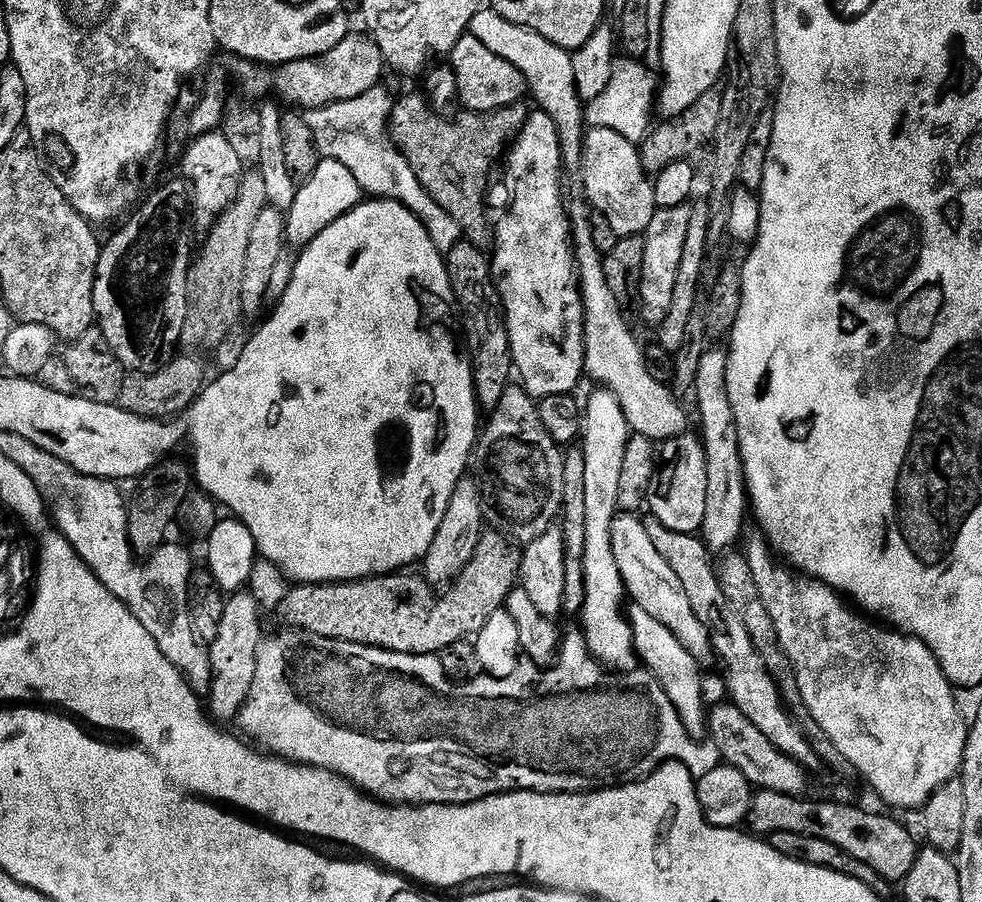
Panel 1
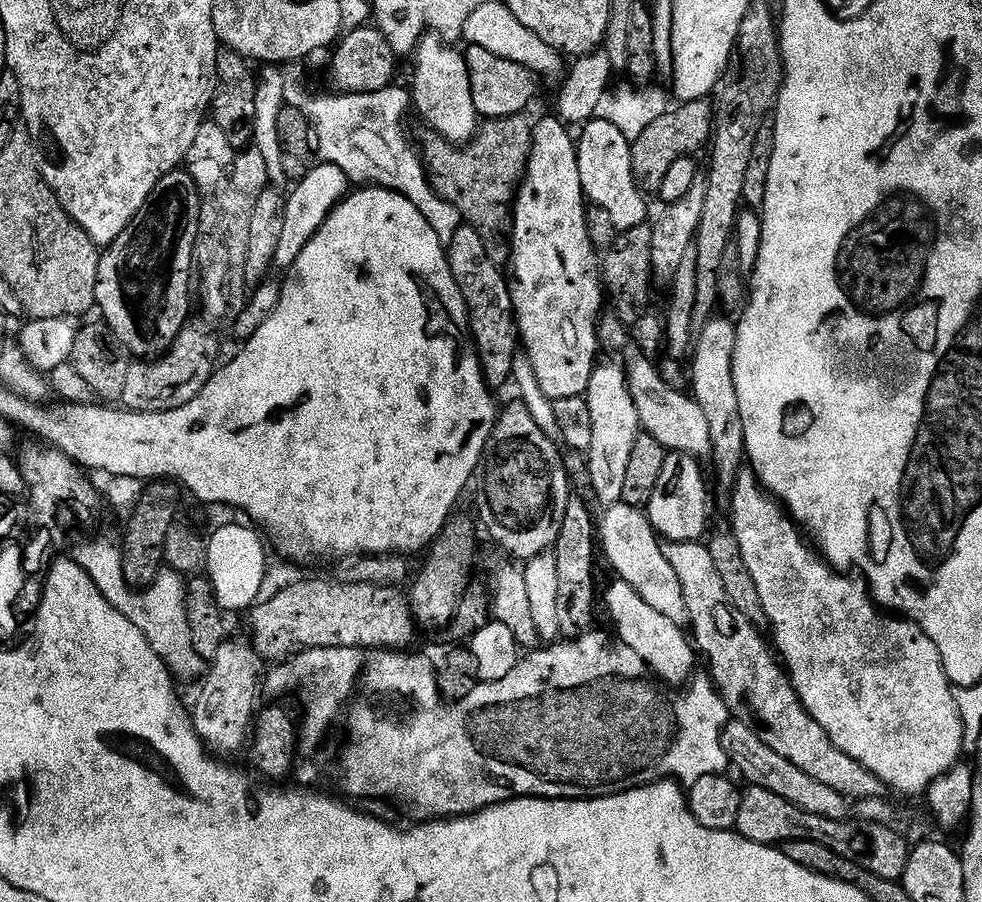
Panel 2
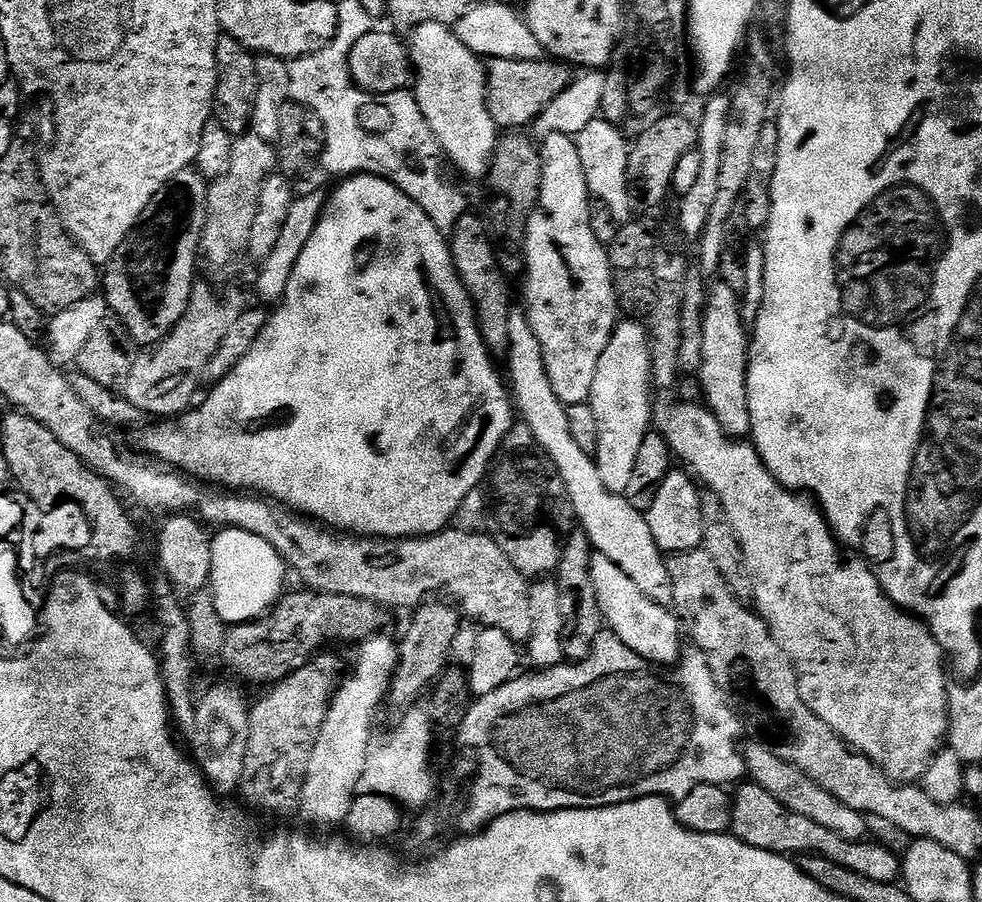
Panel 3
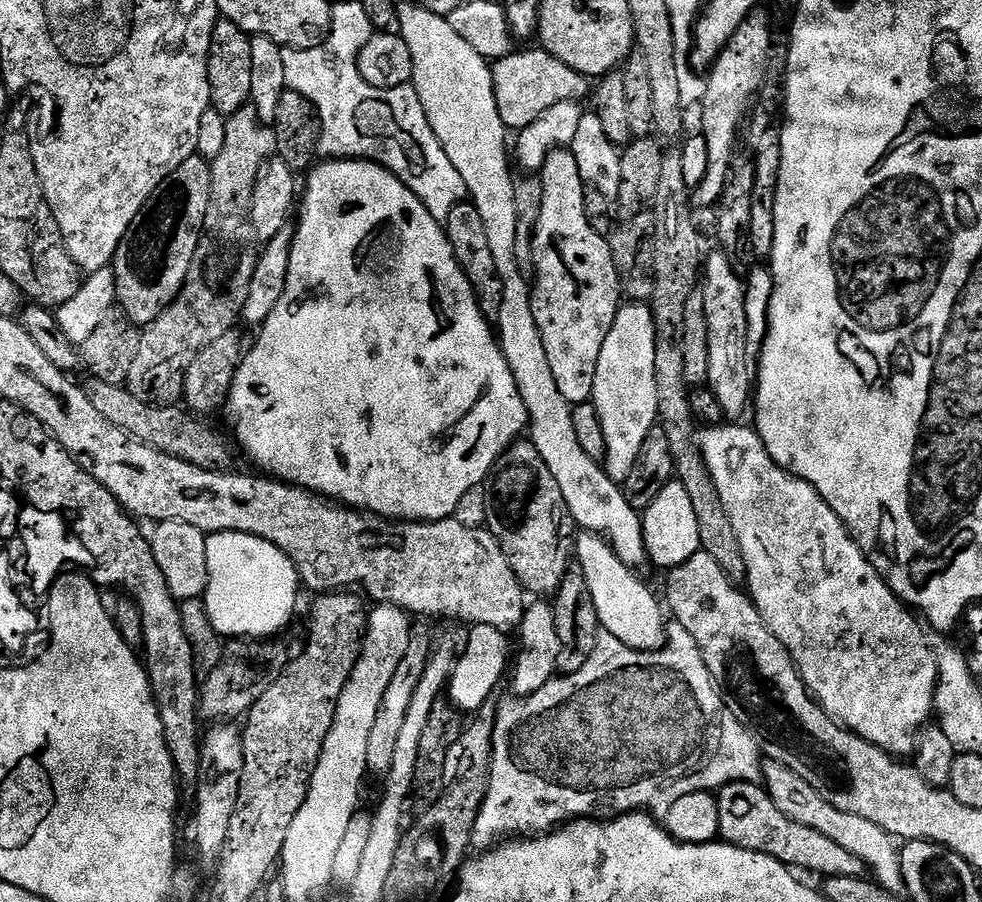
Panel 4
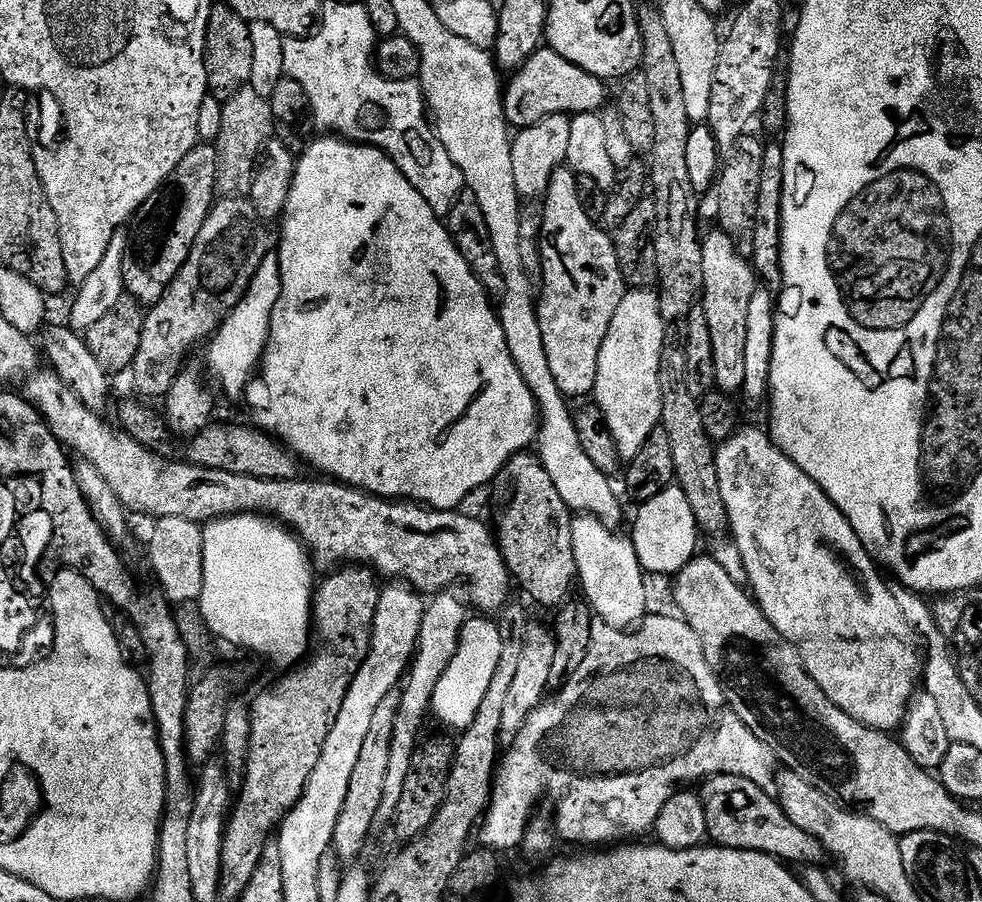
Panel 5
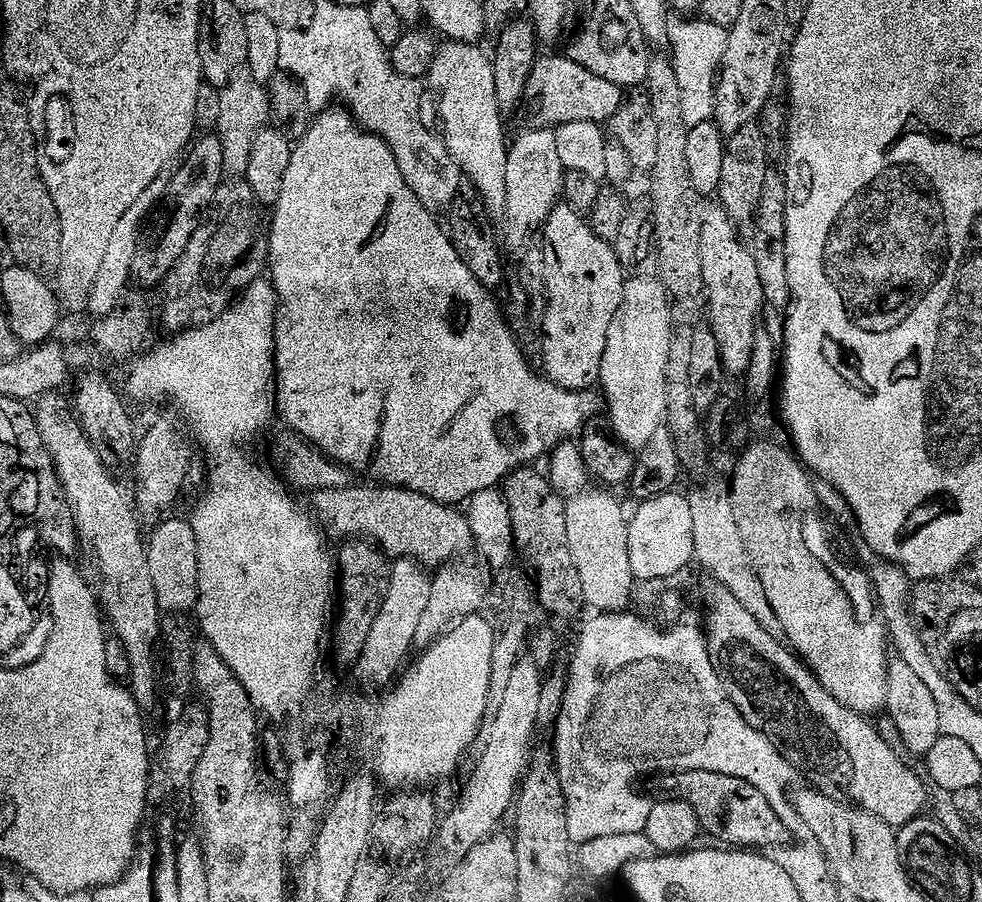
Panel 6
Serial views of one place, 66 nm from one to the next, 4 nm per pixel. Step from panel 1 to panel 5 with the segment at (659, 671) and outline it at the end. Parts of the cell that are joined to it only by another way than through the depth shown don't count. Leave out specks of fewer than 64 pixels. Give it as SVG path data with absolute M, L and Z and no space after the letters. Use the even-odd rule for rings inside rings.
M580 514L572 521L572 545L578 584L584 587L582 596L591 611L612 628L628 630L639 625L649 611L648 588L631 539L619 536L596 516Z

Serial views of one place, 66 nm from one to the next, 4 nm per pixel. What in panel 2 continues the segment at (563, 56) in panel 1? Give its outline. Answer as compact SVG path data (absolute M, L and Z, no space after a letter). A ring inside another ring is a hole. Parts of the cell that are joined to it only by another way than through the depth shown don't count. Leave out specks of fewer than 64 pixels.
M490 2L486 6L478 6L478 10L474 10L474 14L470 14L466 22L463 39L468 44L482 46L482 50L490 50L490 54L498 54L498 58L506 58L510 62L526 66L541 81L559 81L565 75L565 57L546 46L546 42L542 42L538 34L526 30L526 26L522 26L522 22L518 22L518 18L510 14L510 10L503 2Z

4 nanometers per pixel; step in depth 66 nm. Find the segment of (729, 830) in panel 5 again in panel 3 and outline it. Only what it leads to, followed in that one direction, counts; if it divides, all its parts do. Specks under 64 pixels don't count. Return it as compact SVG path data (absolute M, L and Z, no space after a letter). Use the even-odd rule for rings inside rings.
M751 782L744 783L739 785L741 788L732 796L730 832L737 840L758 850L777 854L825 856L830 858L830 862L838 862L838 866L846 866L846 870L854 870L858 874L866 874L866 878L874 878L874 882L894 884L901 879L901 857L895 856L890 849L883 848L880 844L871 844L868 838L845 840L842 834L826 830L826 826L818 826L818 822L782 806L782 802L778 802L774 794L762 790L762 786Z

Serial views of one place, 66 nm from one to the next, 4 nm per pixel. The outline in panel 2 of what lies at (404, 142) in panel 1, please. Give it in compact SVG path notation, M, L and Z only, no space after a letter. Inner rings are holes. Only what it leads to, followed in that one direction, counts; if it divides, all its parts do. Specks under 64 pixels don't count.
M519 112L506 118L484 120L476 135L463 146L428 134L422 147L422 159L433 190L458 210L463 223L478 230L490 262L501 266L510 260L510 248L506 243L510 236L510 213L532 149L534 120L530 117Z

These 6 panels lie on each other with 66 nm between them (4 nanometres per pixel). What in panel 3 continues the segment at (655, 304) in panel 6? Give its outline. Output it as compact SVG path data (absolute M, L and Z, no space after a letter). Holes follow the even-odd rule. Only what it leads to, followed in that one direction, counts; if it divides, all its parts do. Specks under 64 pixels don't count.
M624 319L617 323L606 350L602 350L602 358L598 358L590 397L594 418L598 420L598 446L594 453L598 478L602 478L606 490L621 494L634 470L634 458L638 458L642 438L646 438L654 420L654 402L648 398L652 384L648 329L639 319Z

